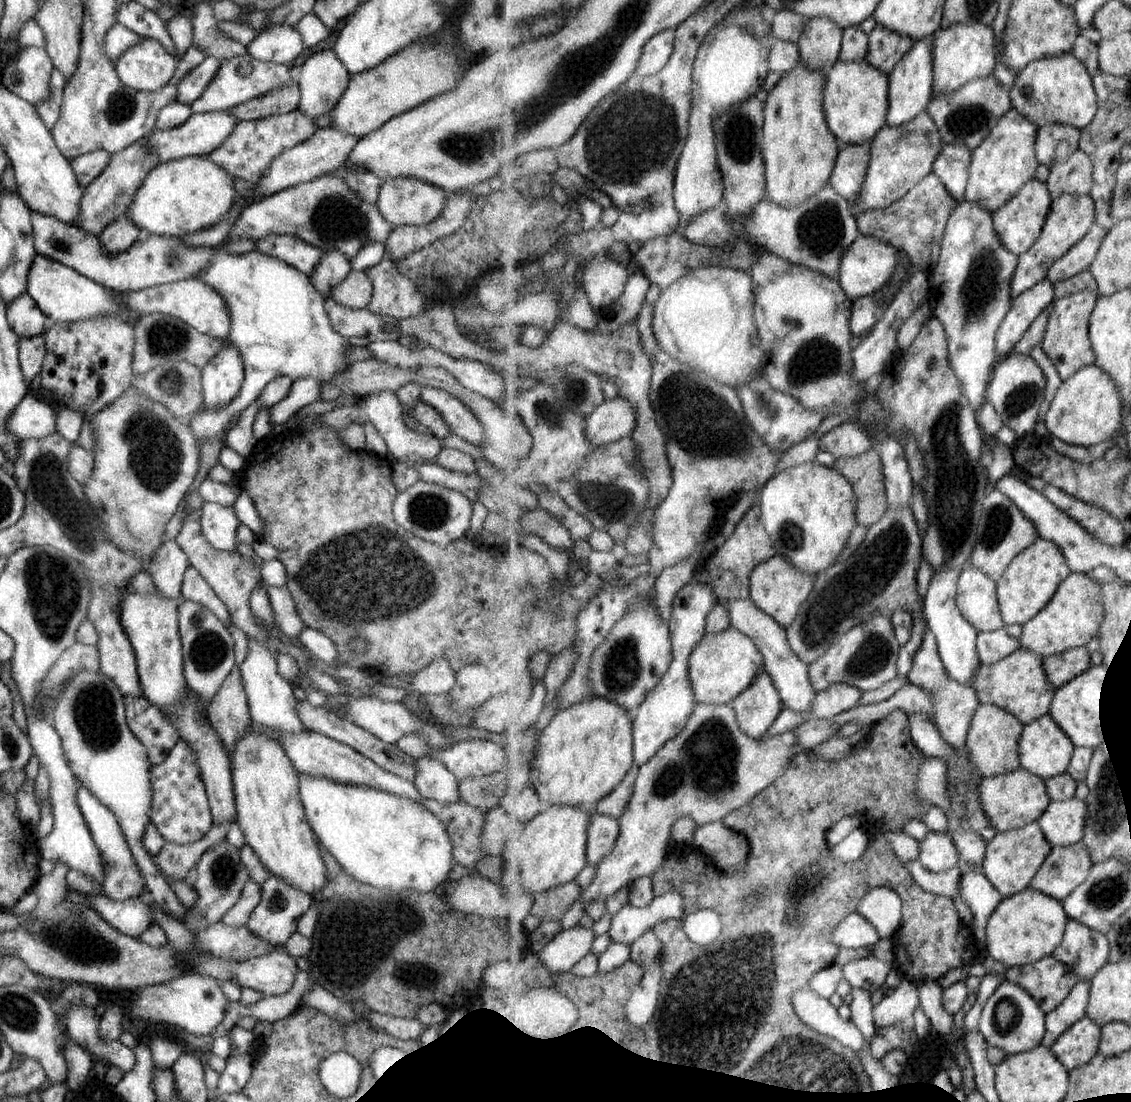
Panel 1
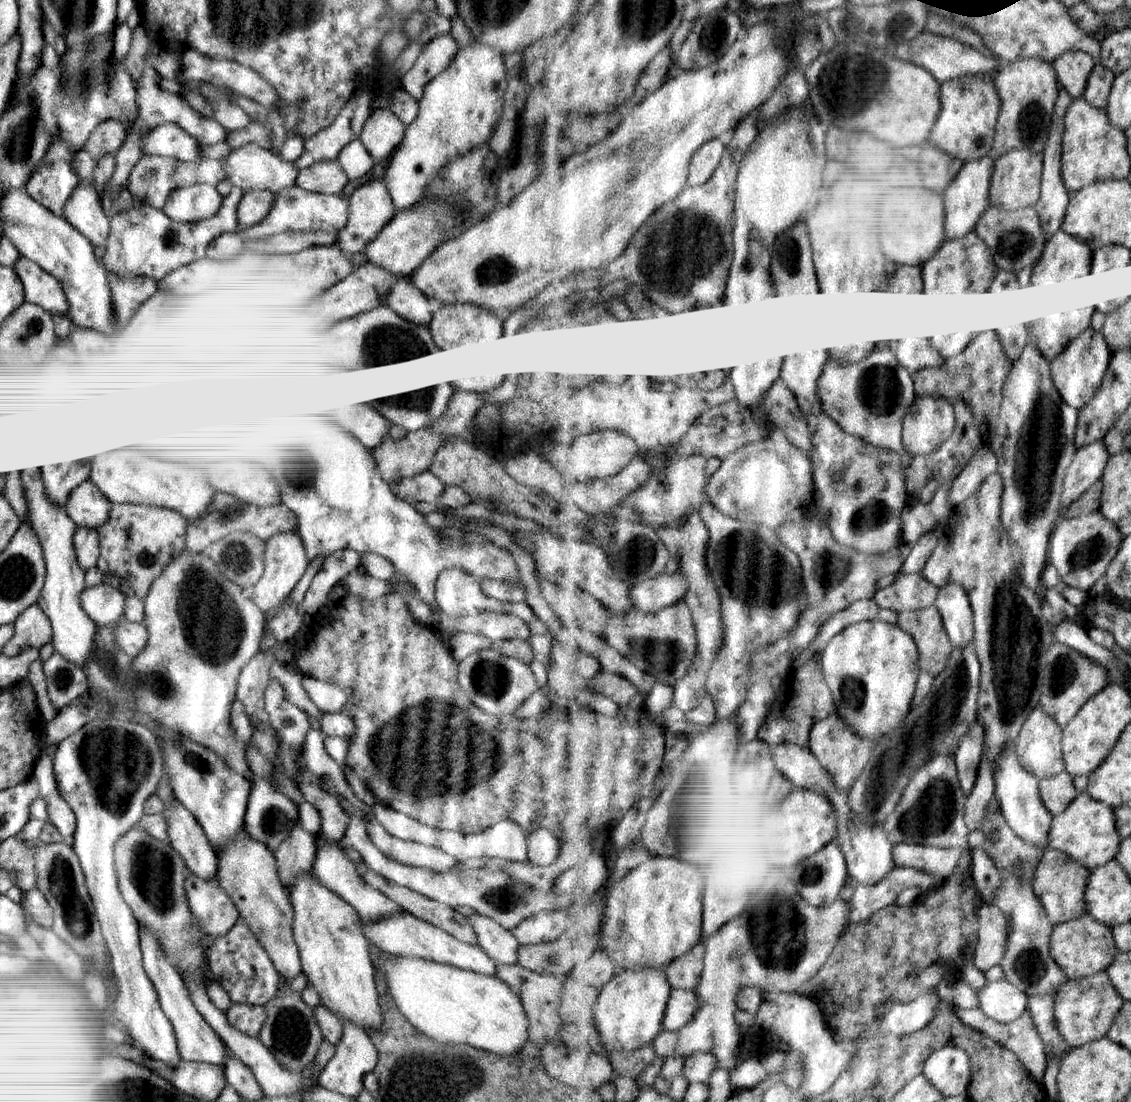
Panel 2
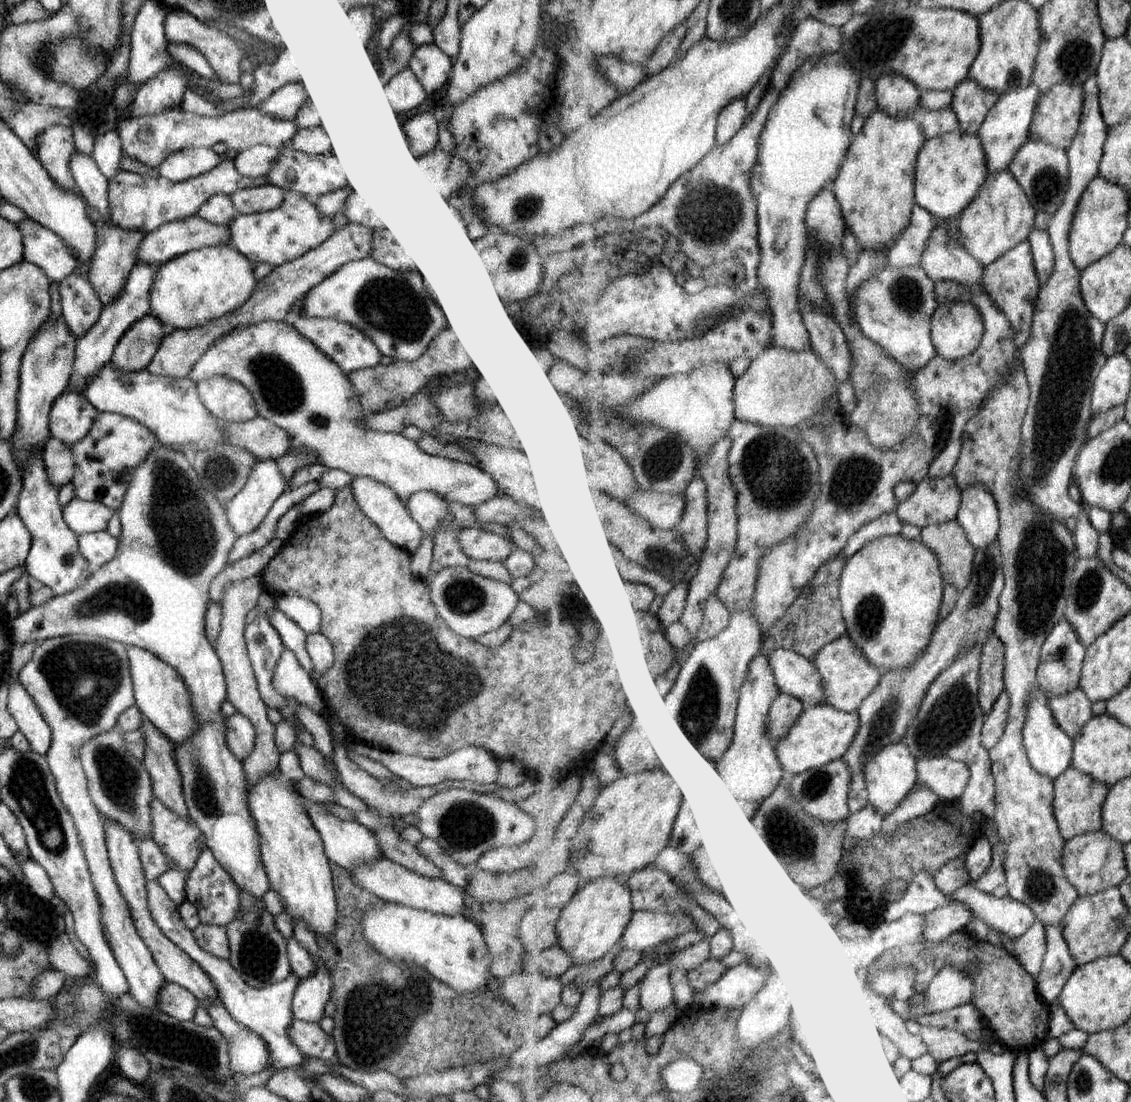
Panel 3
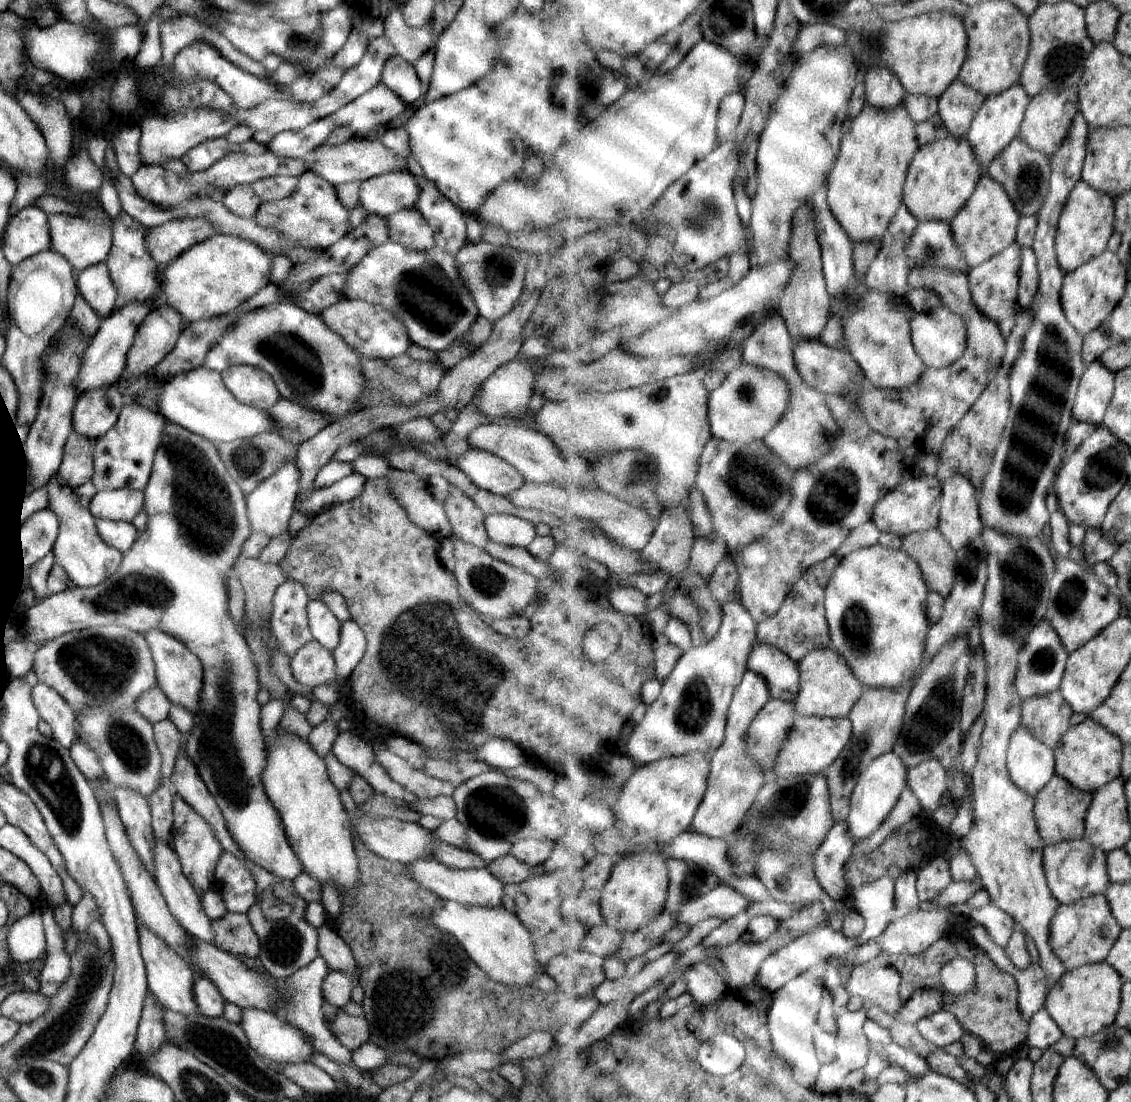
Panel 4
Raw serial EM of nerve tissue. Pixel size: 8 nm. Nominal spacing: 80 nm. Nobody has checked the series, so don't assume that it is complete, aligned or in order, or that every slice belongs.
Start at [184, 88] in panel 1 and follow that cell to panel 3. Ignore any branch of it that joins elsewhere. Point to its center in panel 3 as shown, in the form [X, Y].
[254, 162]

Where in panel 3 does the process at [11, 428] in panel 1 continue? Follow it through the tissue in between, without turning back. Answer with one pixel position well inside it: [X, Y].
[83, 516]

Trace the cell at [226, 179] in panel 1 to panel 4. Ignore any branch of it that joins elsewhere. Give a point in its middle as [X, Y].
[213, 278]

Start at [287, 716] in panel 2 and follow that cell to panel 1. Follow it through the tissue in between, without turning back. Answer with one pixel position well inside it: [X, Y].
[218, 523]

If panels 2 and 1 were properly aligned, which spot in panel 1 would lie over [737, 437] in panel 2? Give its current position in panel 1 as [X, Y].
[680, 268]

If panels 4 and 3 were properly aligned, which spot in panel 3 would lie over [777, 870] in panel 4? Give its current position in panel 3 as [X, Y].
[800, 859]

